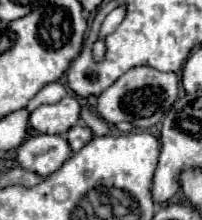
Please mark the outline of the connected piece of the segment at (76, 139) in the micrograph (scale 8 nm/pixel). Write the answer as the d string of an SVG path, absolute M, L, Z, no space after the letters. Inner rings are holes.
M76 124L74 128L68 130L66 138L68 138L68 144L70 144L72 152L78 152L78 150L82 150L82 148L84 148L92 138L94 138L94 132L92 132L88 126Z

